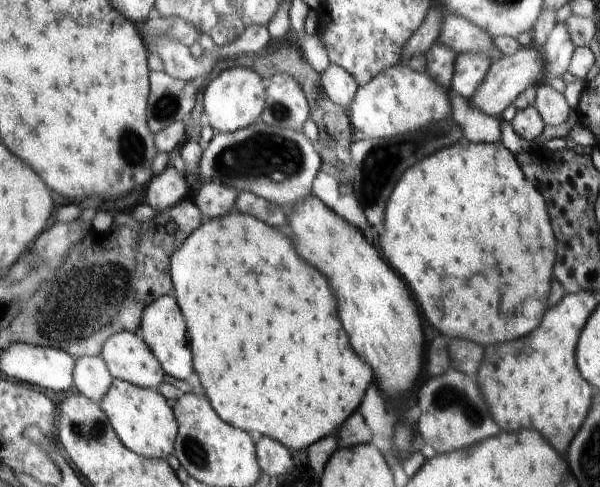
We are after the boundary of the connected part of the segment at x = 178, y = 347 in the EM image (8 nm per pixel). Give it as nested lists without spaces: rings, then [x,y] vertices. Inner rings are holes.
[[[168,295],[160,297],[144,309],[139,333],[166,374],[184,381],[194,372],[186,323],[178,309],[178,303],[172,297]]]

